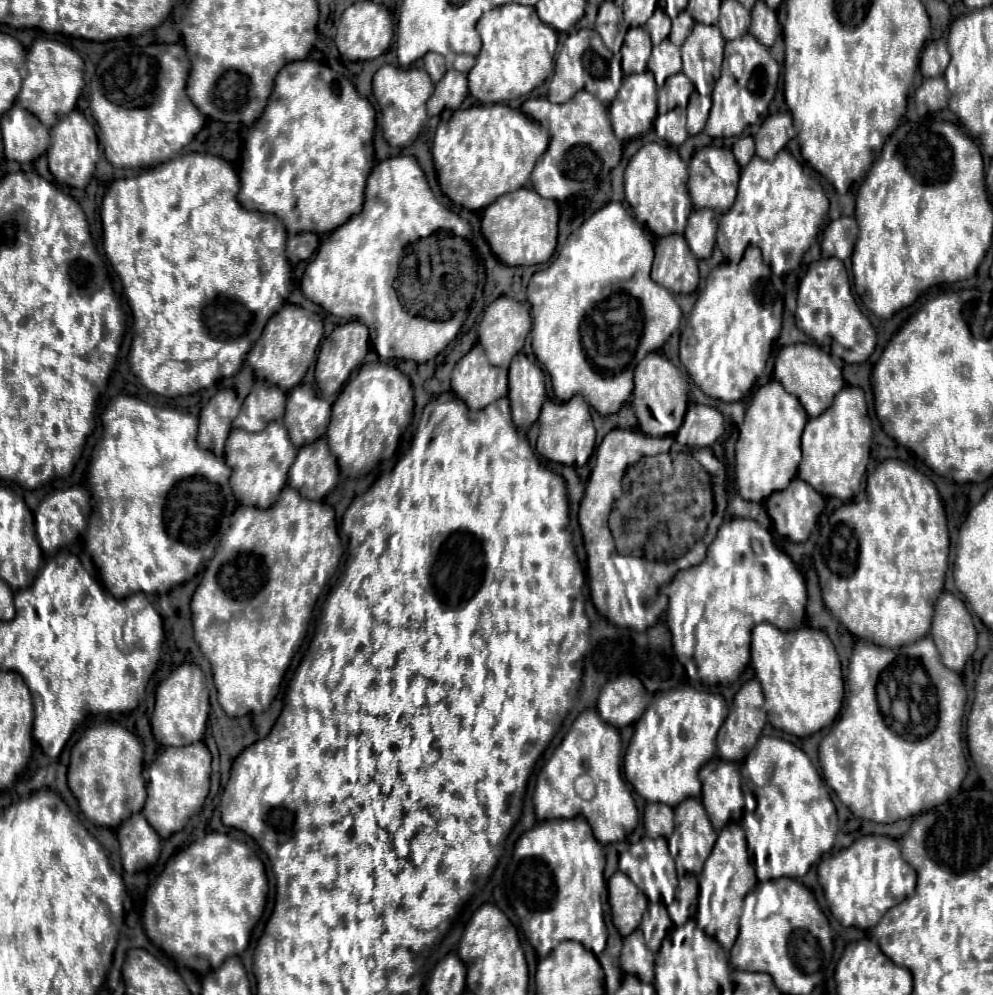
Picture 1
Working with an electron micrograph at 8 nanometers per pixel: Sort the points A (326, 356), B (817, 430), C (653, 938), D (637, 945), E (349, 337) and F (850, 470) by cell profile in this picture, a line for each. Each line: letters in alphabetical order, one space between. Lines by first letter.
A E
B F
C
D

